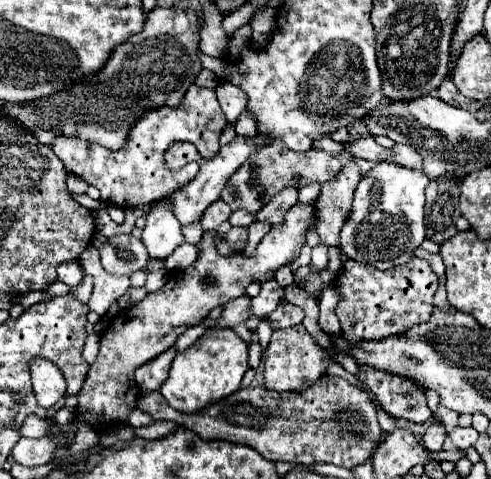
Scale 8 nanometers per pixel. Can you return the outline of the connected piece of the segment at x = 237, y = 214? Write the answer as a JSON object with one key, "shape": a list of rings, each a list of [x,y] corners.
{"shape":[[[234,211],[234,213],[232,213],[232,217],[230,217],[230,225],[248,229],[248,227],[254,223],[252,219],[254,219],[254,215],[250,215],[248,211]]]}

